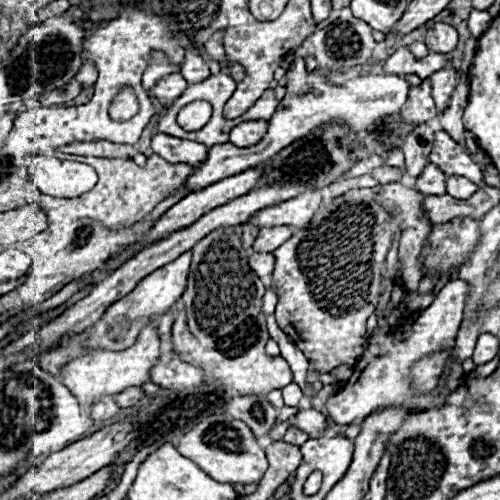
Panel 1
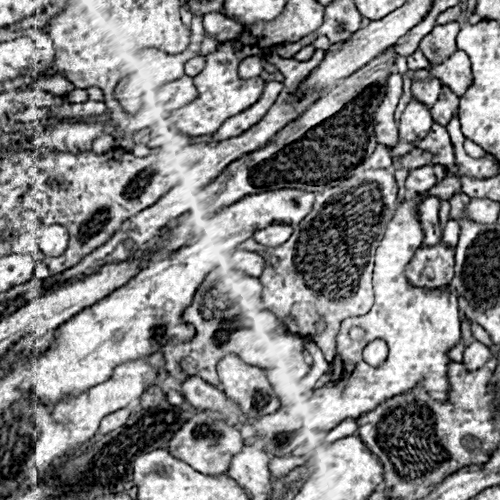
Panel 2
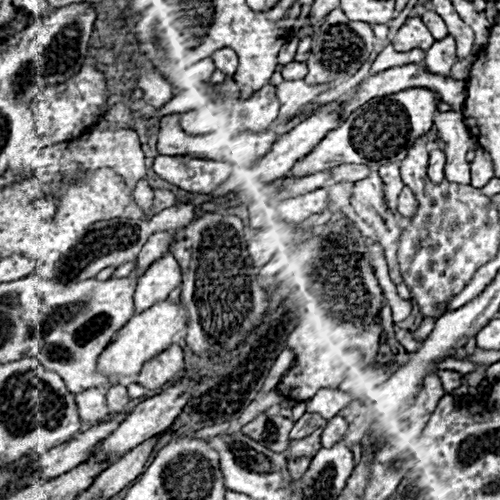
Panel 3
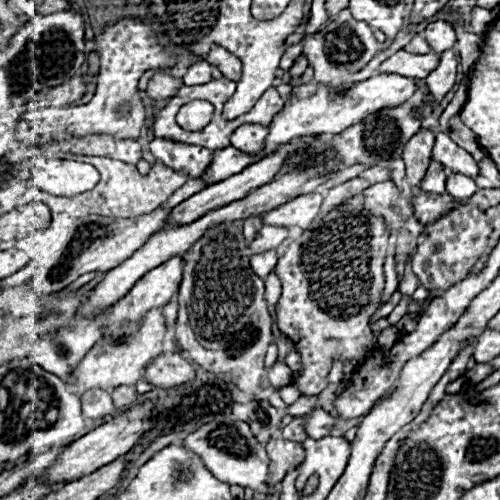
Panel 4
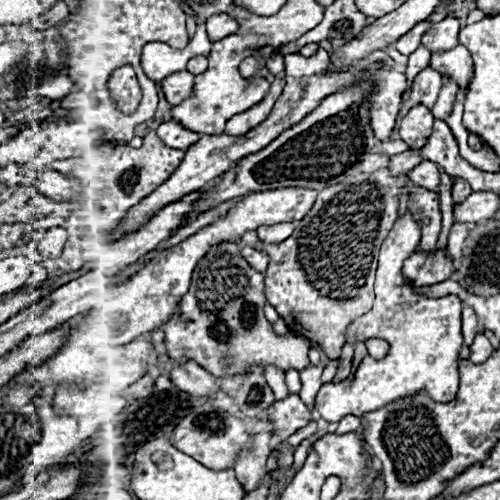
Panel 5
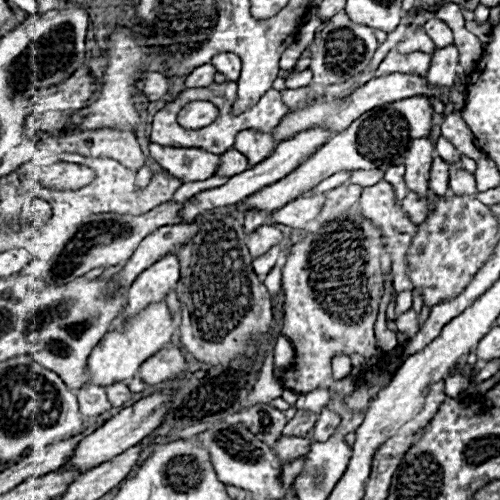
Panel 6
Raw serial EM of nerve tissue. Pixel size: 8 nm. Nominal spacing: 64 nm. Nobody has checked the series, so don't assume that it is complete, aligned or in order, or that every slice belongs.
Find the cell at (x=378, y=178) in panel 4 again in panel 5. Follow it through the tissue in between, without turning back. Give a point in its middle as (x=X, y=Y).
(x=402, y=164)

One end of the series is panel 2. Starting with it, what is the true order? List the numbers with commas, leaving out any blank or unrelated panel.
2, 5, 1, 4, 6, 3

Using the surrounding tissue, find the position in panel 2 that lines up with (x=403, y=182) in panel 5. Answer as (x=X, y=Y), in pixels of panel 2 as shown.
(x=401, y=185)

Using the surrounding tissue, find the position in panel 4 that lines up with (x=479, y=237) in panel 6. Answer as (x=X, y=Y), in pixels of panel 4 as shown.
(x=479, y=237)

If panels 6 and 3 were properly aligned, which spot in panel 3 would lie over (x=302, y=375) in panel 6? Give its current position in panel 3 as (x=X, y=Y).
(x=306, y=381)

